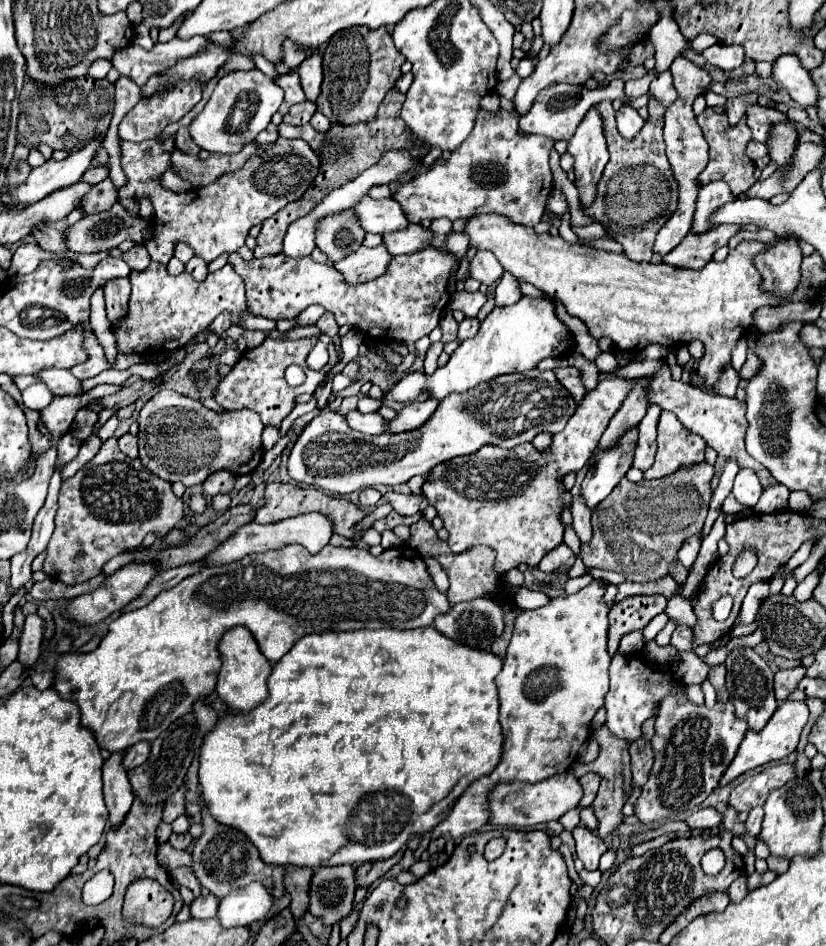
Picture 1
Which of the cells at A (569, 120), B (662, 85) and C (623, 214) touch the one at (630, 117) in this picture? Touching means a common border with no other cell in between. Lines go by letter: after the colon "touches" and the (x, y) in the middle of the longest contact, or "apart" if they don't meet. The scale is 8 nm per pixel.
A: touches (631, 106)
B: apart
C: touches (621, 135)

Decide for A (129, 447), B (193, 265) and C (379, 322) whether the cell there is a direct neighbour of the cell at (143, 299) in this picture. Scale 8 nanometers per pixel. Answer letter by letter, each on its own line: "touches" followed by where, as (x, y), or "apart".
A: apart
B: touches (194, 278)
C: touches (243, 283)

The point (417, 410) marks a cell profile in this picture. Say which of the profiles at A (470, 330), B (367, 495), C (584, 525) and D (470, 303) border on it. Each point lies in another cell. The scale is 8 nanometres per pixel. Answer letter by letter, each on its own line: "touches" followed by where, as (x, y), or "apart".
A: apart
B: apart
C: apart
D: apart

